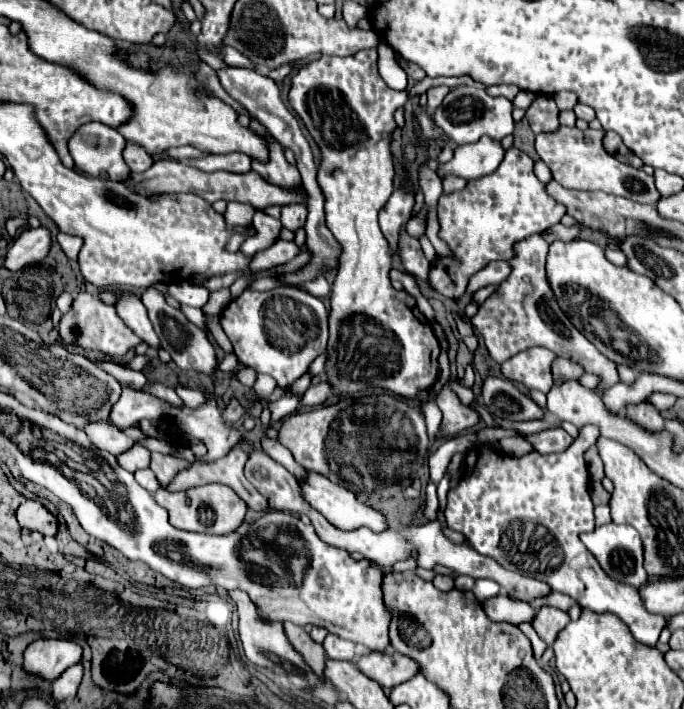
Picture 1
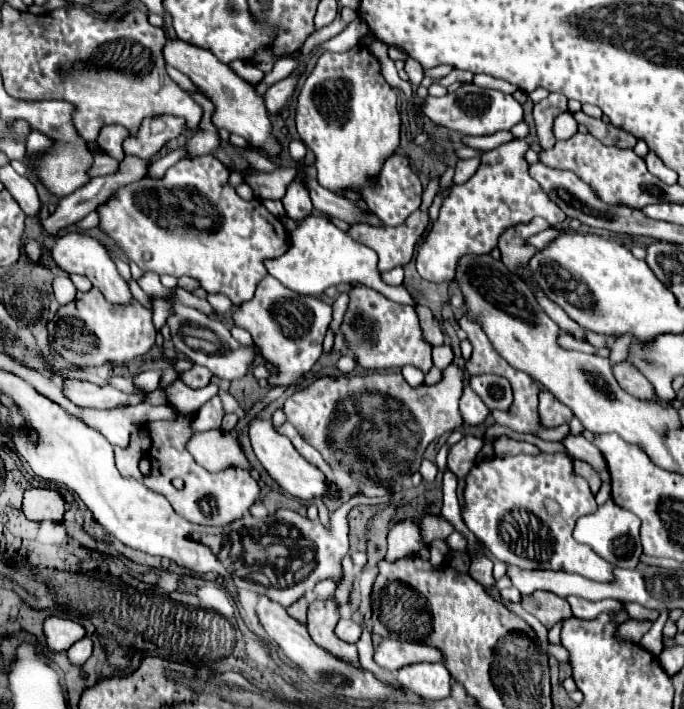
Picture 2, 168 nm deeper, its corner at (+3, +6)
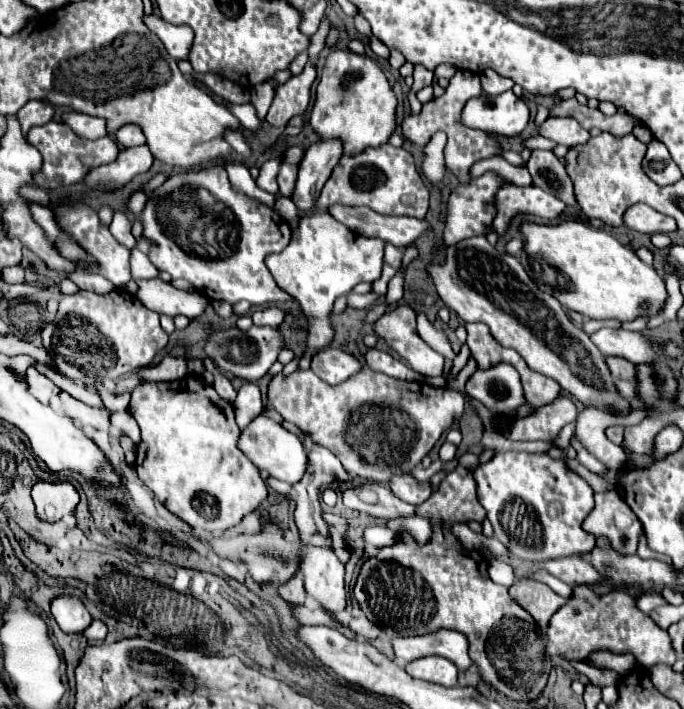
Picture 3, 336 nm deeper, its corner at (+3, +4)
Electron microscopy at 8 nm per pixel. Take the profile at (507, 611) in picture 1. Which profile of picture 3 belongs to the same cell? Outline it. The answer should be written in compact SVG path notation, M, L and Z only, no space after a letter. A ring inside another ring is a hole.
M491 559L489 561L489 575L491 575L491 579L495 579L495 583L505 585L505 587L511 587L513 581L515 581L513 569L507 563L503 563L501 559Z

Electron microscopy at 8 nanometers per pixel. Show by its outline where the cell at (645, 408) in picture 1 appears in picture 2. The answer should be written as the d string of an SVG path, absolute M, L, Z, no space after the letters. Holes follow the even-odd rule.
M627 361L615 365L613 373L615 373L615 379L619 381L619 387L625 393L631 393L633 397L639 397L641 401L651 401L653 399L653 395L655 395L653 385Z

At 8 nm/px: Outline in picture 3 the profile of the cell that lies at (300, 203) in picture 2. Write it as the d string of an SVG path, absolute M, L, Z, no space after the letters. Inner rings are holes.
M321 139L305 151L293 193L293 201L299 209L311 209L315 205L319 191L323 189L335 163L343 155L341 145L341 139Z

